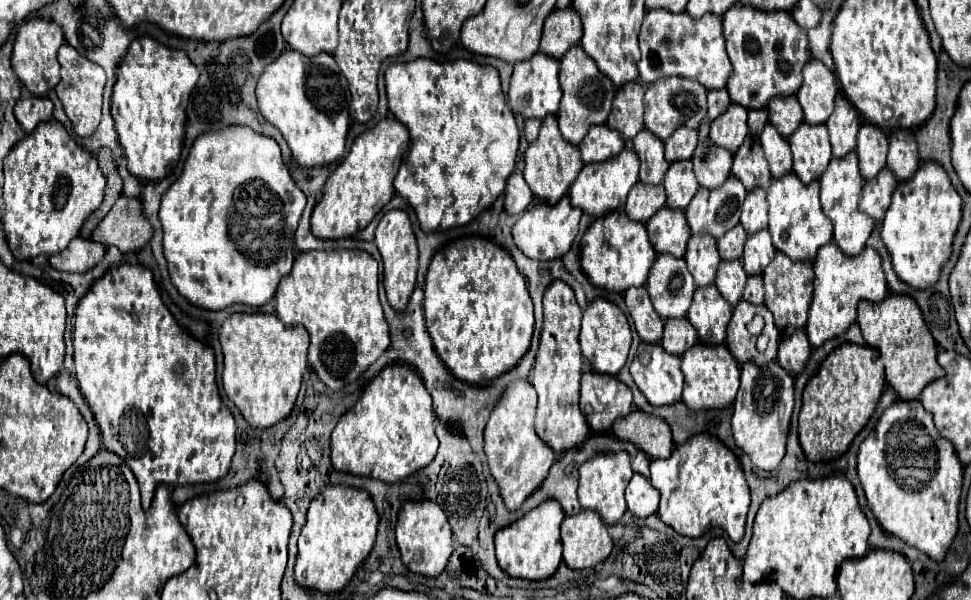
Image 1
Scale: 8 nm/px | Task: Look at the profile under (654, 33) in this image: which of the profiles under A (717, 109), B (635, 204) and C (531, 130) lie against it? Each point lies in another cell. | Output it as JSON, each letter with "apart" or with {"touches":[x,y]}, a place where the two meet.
{"A":{"touches":[716,88]},"B":"apart","C":"apart"}

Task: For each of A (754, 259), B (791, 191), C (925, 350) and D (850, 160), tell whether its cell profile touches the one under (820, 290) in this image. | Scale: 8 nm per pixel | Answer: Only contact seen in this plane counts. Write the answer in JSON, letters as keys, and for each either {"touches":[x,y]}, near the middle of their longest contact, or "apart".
{"A":"apart","B":{"touches":[820,248]},"C":{"touches":[867,300]},"D":{"touches":[844,252]}}

